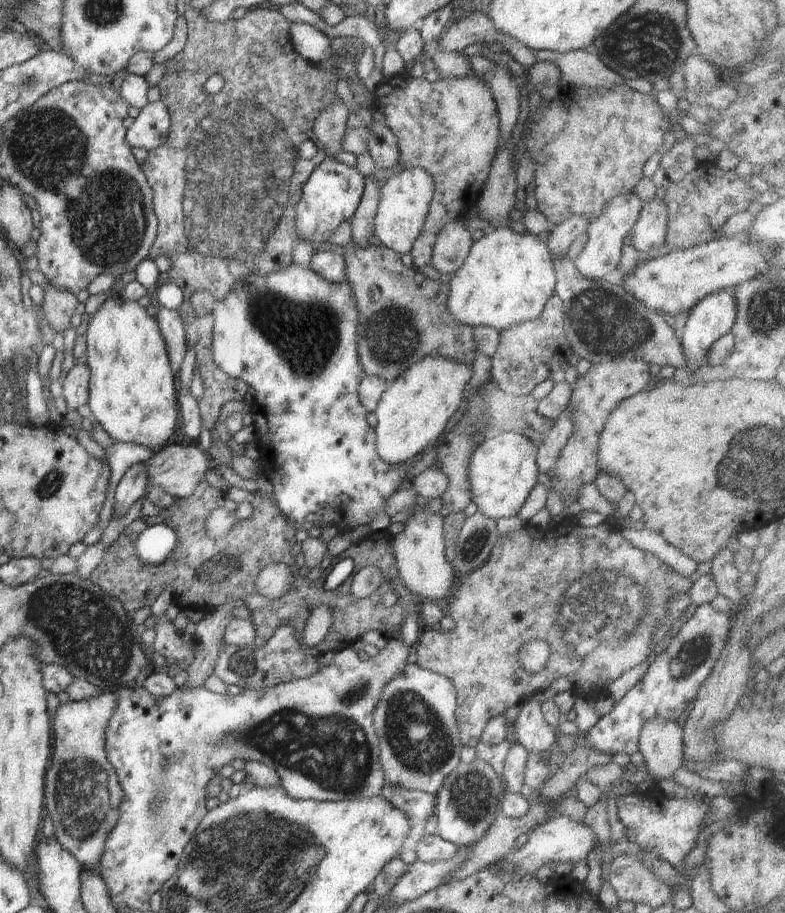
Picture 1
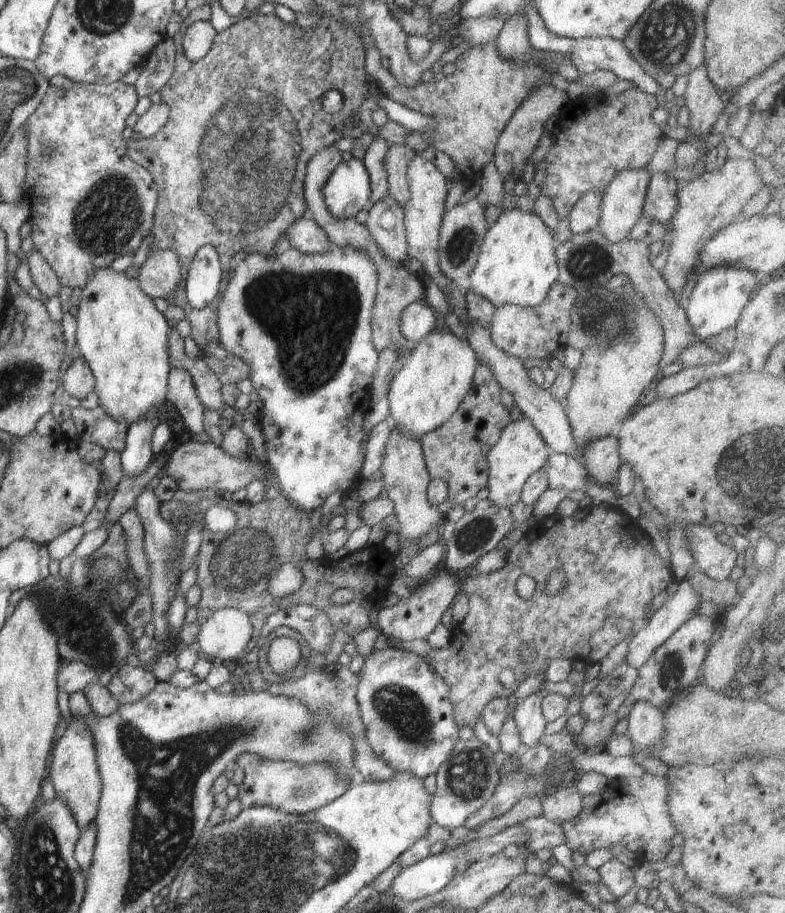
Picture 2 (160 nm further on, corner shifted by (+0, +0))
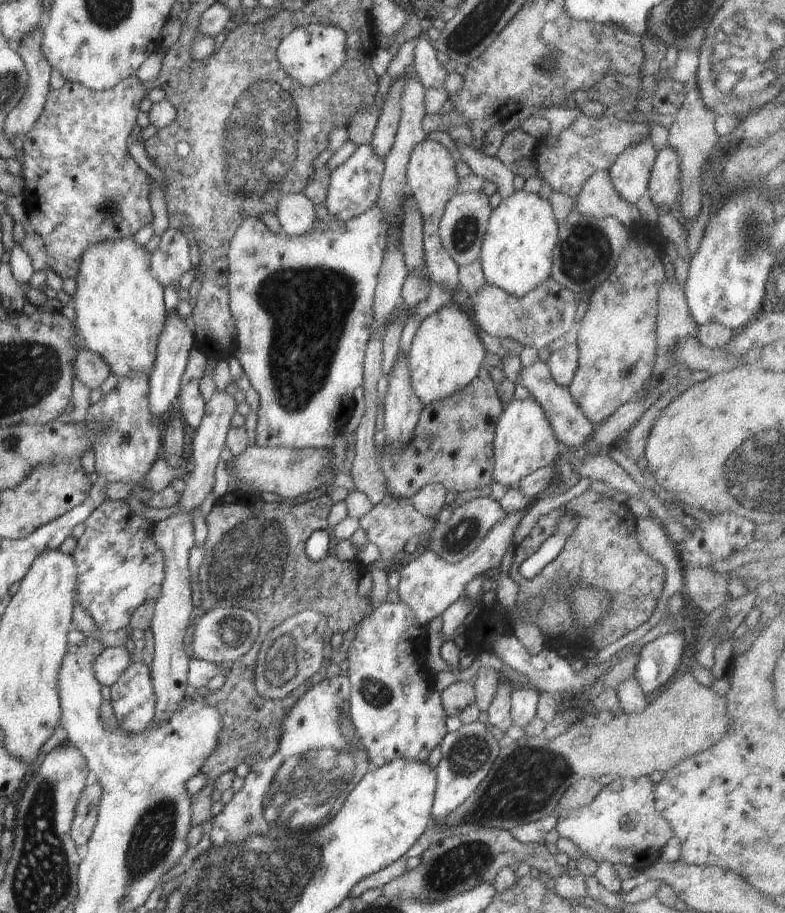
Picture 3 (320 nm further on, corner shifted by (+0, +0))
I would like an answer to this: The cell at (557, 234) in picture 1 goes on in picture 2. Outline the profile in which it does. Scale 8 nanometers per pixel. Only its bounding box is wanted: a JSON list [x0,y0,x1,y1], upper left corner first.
[567,191,602,235]

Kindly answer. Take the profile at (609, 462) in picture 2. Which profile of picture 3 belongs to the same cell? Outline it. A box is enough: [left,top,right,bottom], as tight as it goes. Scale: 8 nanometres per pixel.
[515,360,596,449]

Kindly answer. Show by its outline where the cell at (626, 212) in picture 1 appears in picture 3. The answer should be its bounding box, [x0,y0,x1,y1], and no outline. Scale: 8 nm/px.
[610,138,657,205]

